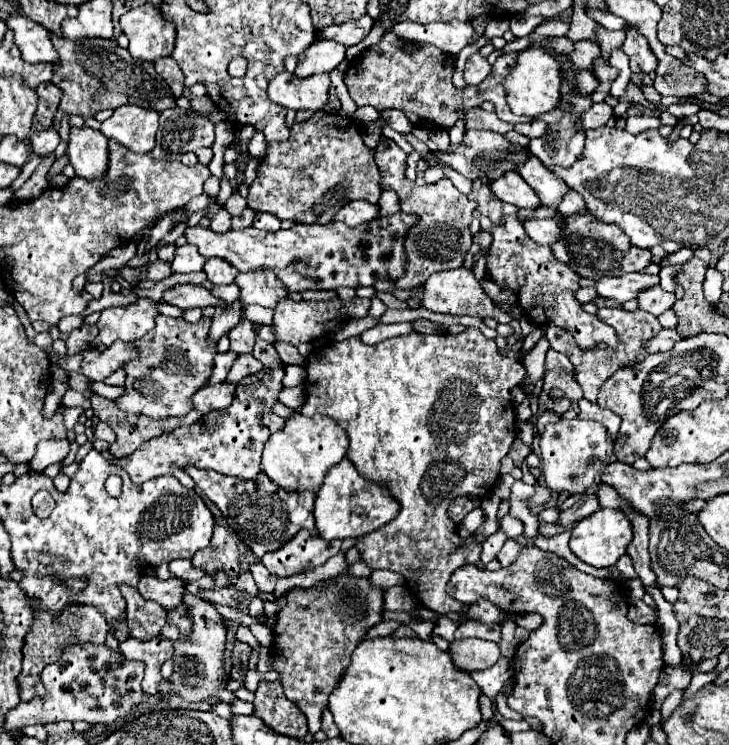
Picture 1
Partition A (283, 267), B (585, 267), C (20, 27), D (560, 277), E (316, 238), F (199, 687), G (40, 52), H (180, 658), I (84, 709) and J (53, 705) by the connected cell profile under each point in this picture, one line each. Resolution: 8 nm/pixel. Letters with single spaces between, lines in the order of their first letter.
A E
B
C G
D
F H
I J

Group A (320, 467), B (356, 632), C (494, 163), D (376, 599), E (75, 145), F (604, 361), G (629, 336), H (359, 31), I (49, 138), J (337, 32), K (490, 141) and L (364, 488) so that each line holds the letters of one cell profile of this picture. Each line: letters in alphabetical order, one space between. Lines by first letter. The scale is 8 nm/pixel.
A
B D
C K
E
F G
H J
I
L

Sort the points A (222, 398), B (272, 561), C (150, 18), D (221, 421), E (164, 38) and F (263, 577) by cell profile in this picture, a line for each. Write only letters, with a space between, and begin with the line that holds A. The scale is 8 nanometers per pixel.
A
B
C E
D
F

